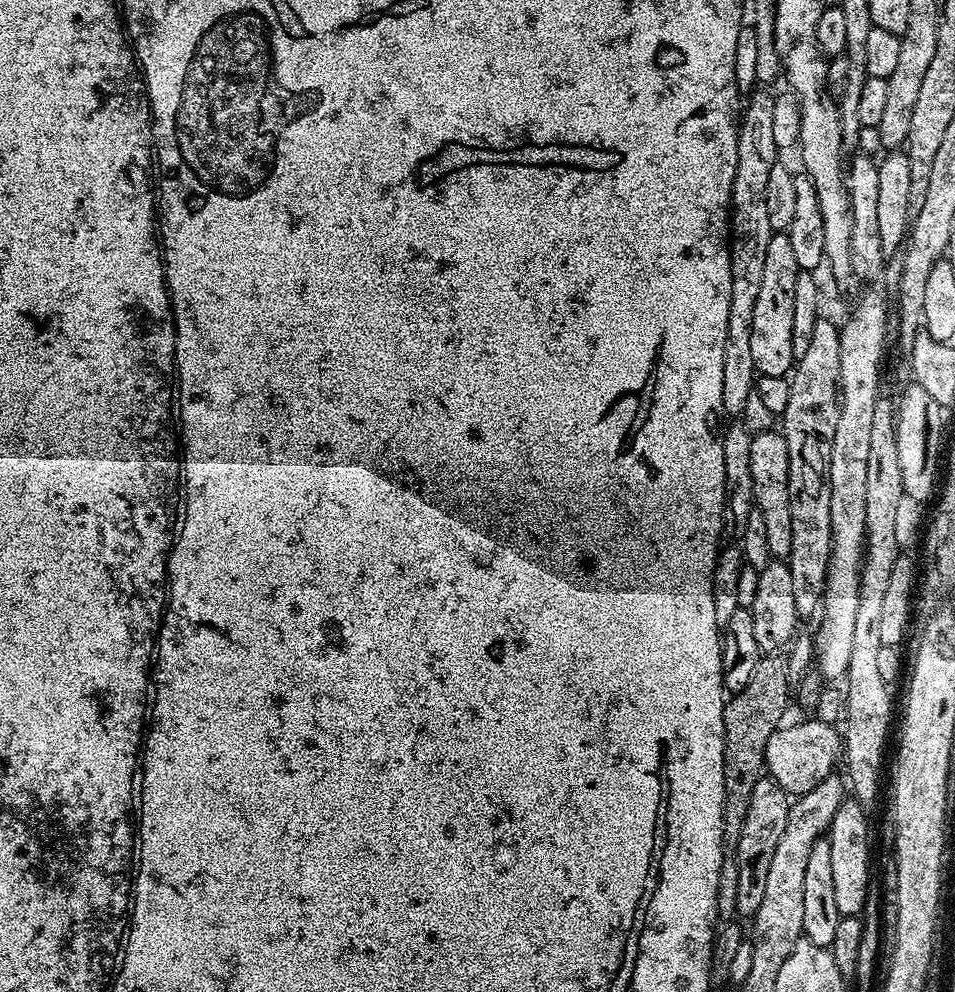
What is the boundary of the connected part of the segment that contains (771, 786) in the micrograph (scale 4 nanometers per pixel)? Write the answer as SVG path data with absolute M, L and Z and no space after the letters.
M761 778L750 794L750 806L746 810L746 822L742 822L742 834L738 838L736 861L738 862L738 894L736 916L751 918L755 916L758 906L762 906L762 897L766 891L770 865L778 841L786 830L786 818L790 807L790 797L778 782L770 778Z

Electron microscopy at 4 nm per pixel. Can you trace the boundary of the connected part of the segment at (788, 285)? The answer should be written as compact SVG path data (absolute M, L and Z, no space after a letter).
M787 232L772 235L770 246L766 249L762 286L759 287L758 300L752 311L750 330L750 355L754 357L754 366L759 375L788 376L796 363L793 345L794 285L798 283L800 273Z

